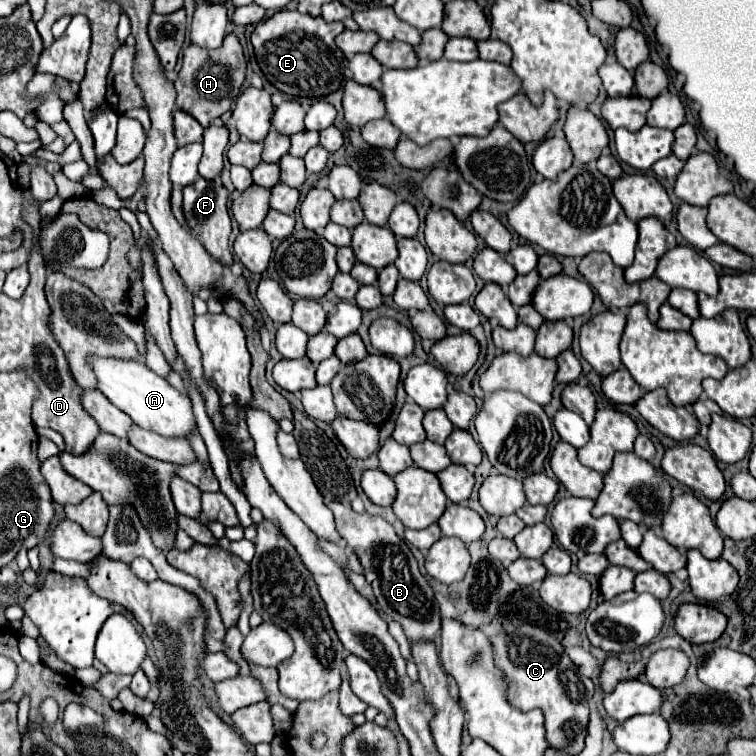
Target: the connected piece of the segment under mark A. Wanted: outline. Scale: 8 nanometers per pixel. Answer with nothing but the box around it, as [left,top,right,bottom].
[91,356,197,438]

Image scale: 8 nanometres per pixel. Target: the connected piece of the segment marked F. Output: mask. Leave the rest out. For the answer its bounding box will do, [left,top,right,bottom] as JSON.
[183,178,233,266]

